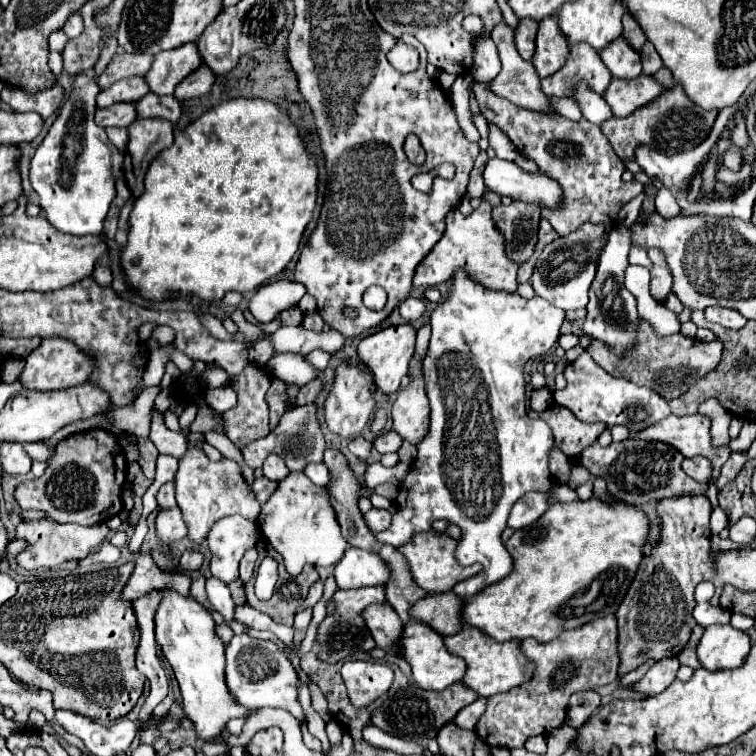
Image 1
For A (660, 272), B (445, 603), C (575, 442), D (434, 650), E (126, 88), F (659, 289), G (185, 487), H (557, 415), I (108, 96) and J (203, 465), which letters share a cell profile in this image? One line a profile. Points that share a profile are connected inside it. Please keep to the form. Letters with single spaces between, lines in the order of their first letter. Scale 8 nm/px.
A F
B
C H
D
E I
G J

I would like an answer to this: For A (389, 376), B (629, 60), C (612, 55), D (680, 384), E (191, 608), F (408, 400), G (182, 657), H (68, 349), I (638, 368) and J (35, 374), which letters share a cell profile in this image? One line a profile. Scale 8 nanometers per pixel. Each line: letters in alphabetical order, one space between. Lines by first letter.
A
B C
D I
E G
F
H J

